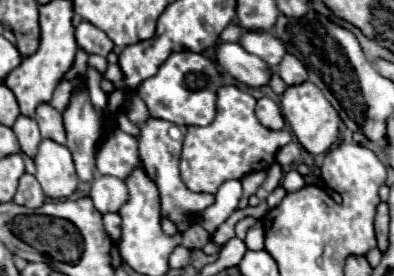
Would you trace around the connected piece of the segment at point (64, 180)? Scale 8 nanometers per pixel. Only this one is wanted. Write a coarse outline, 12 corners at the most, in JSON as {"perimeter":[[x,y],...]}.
{"perimeter":[[43,140],[35,156],[45,196],[66,199],[79,178],[67,146]]}

